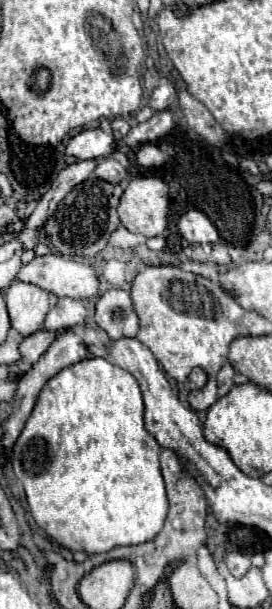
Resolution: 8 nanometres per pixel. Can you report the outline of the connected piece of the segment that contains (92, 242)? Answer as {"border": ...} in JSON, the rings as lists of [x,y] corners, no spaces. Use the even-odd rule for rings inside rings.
{"border":[[[95,176],[87,178],[85,182],[75,186],[65,196],[65,202],[61,200],[53,218],[49,222],[45,222],[45,226],[43,226],[45,234],[47,236],[51,234],[49,242],[65,256],[73,256],[73,254],[95,256],[95,254],[99,254],[107,246],[111,232],[121,224],[119,216],[117,216],[117,206],[119,206],[121,194],[123,194],[123,188],[119,184],[111,184],[111,182],[99,180]]]}

